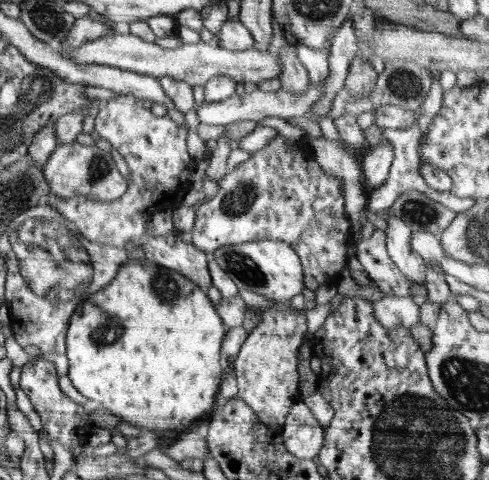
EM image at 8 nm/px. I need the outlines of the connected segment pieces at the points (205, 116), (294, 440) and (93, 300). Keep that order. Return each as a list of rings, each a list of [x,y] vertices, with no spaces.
[[[324,81],[318,82],[318,86],[309,83],[306,92],[302,96],[290,94],[290,92],[286,92],[282,88],[276,90],[276,92],[264,92],[258,89],[254,90],[254,92],[246,92],[239,97],[234,94],[219,102],[203,103],[198,111],[196,111],[196,114],[200,123],[216,126],[227,126],[242,120],[258,122],[266,117],[278,117],[288,120],[292,117],[302,117],[308,113],[310,108],[318,103],[318,99],[322,97],[322,89],[324,89]]]
[[[296,402],[286,415],[280,430],[281,442],[292,456],[306,460],[319,456],[324,429],[304,402]]]
[[[139,259],[126,260],[118,269],[115,277],[98,292],[92,293],[85,303],[85,306],[74,311],[74,316],[70,317],[69,328],[65,339],[66,355],[69,360],[67,375],[74,388],[90,402],[99,403],[106,410],[110,410],[114,416],[118,416],[121,422],[129,422],[141,429],[148,429],[156,432],[187,432],[193,429],[200,420],[204,420],[212,410],[215,410],[215,400],[219,391],[220,383],[223,379],[223,368],[220,364],[221,344],[225,338],[226,327],[218,315],[216,307],[207,296],[206,290],[201,289],[189,278],[182,276],[179,272],[170,270],[165,266],[157,265],[146,260],[146,265],[142,266]]]

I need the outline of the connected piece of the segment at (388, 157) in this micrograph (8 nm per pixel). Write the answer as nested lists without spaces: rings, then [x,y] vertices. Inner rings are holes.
[[[391,142],[378,147],[369,146],[362,154],[361,168],[365,173],[363,188],[366,192],[382,187],[386,183],[393,158]]]

